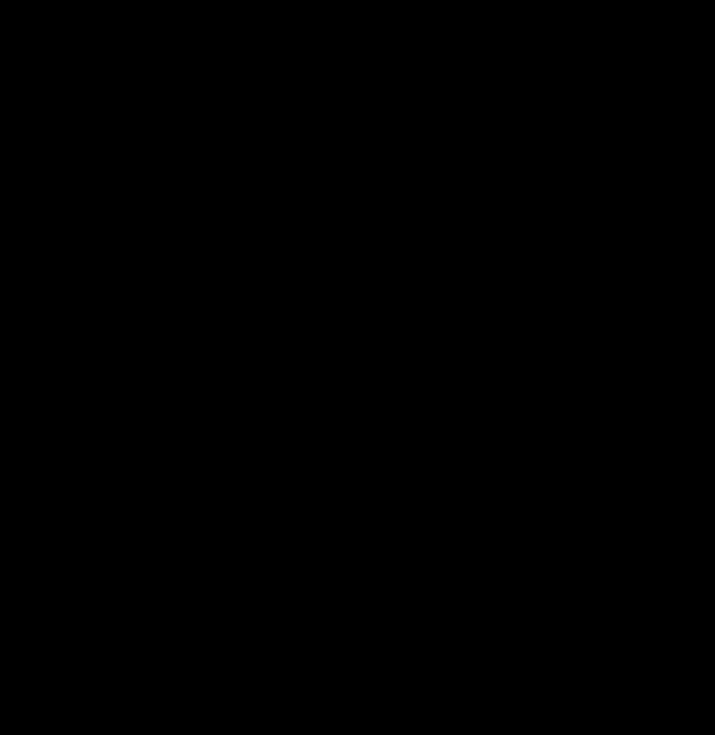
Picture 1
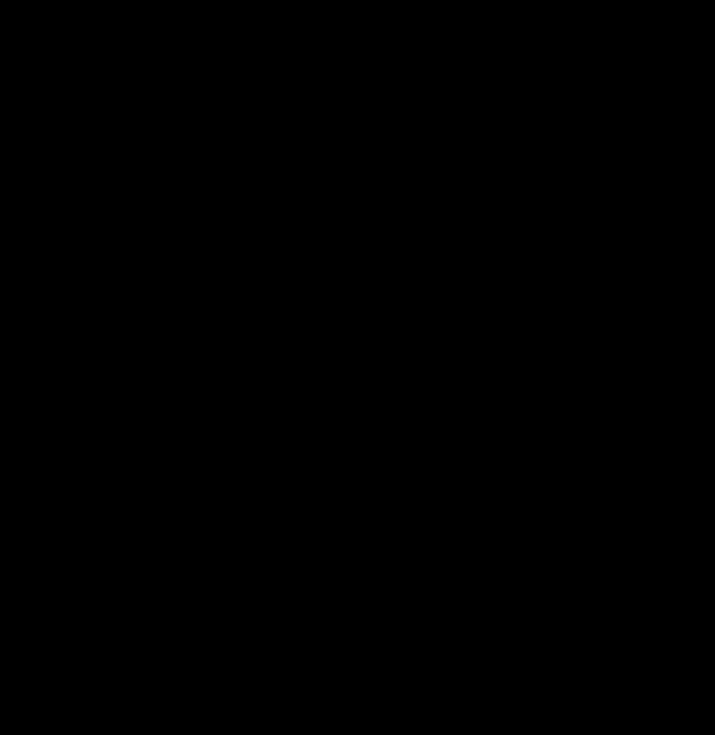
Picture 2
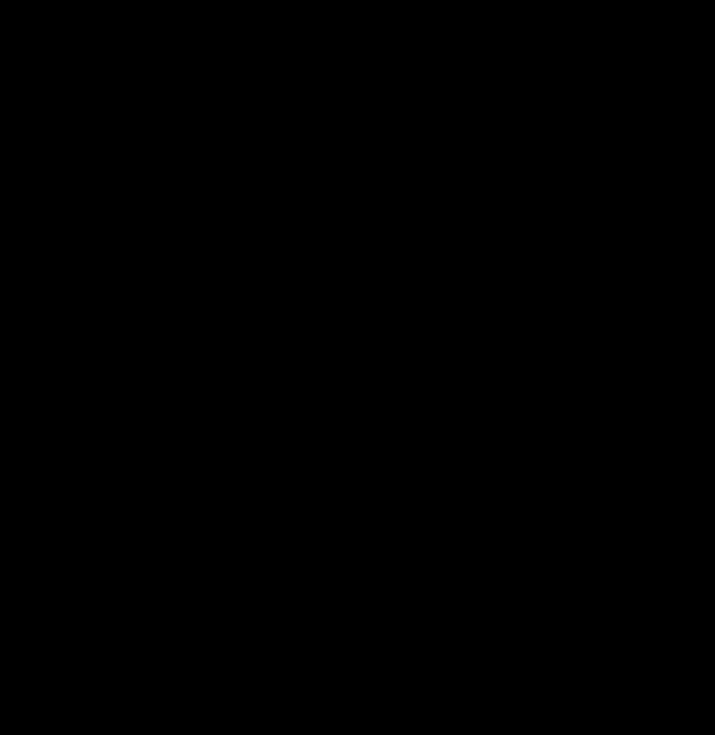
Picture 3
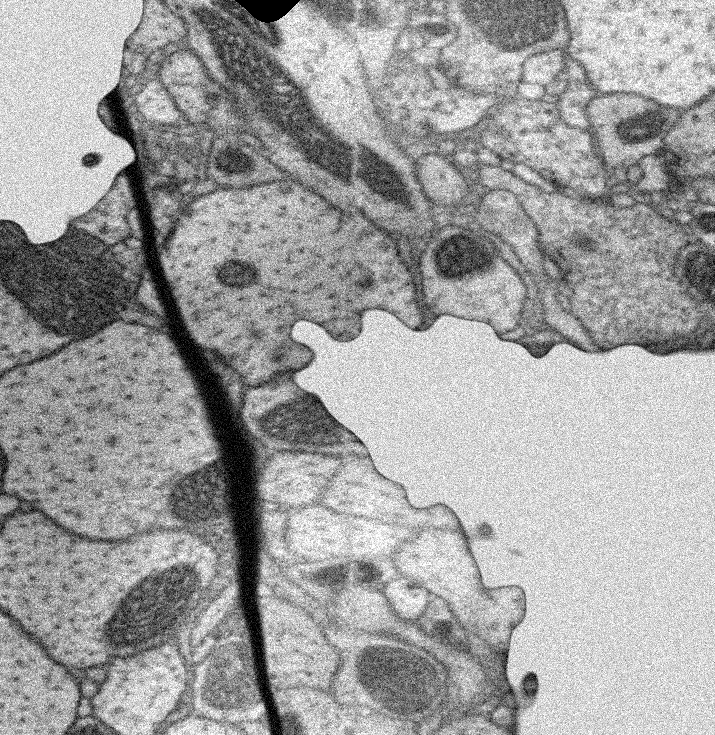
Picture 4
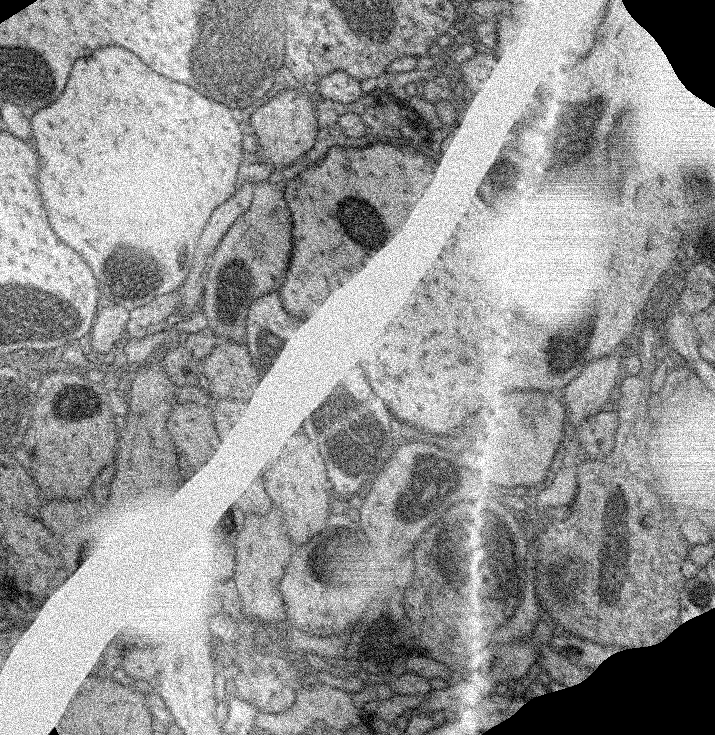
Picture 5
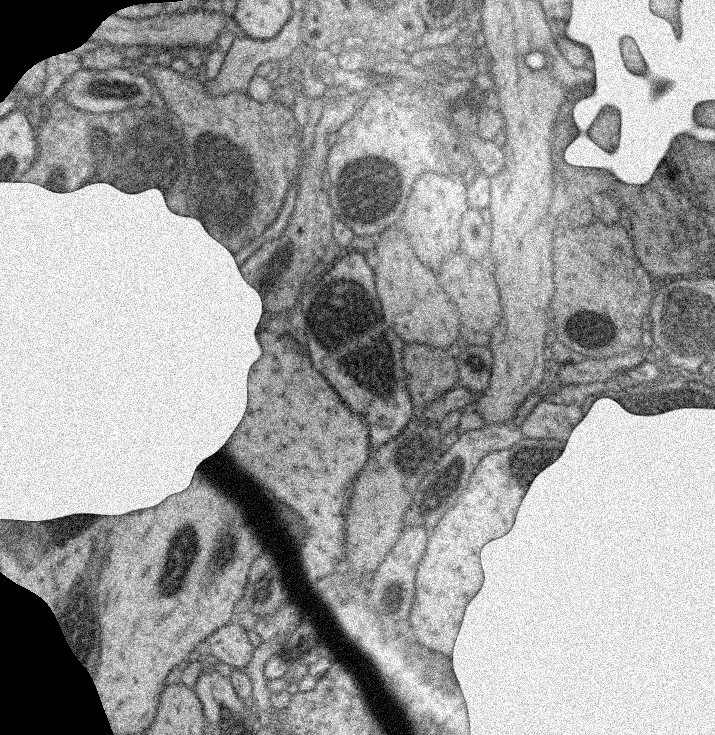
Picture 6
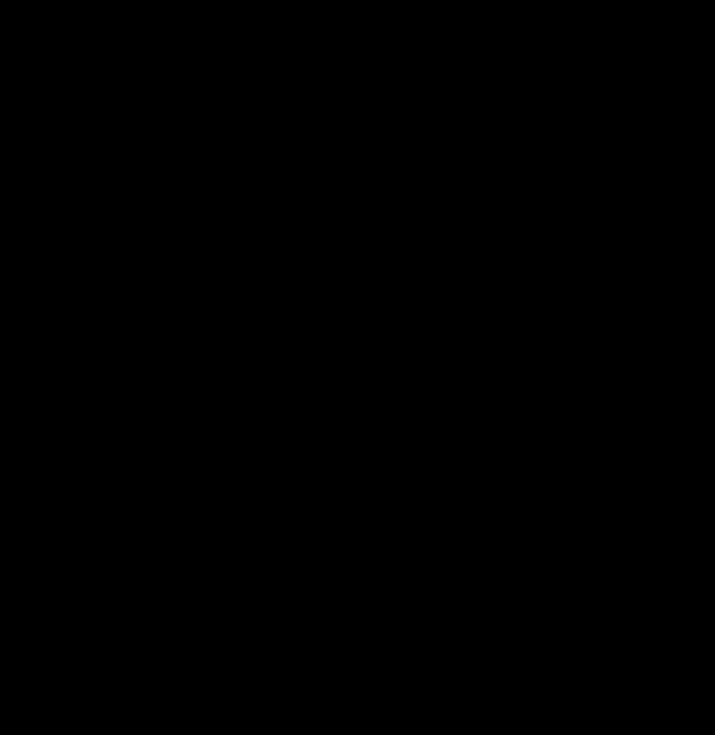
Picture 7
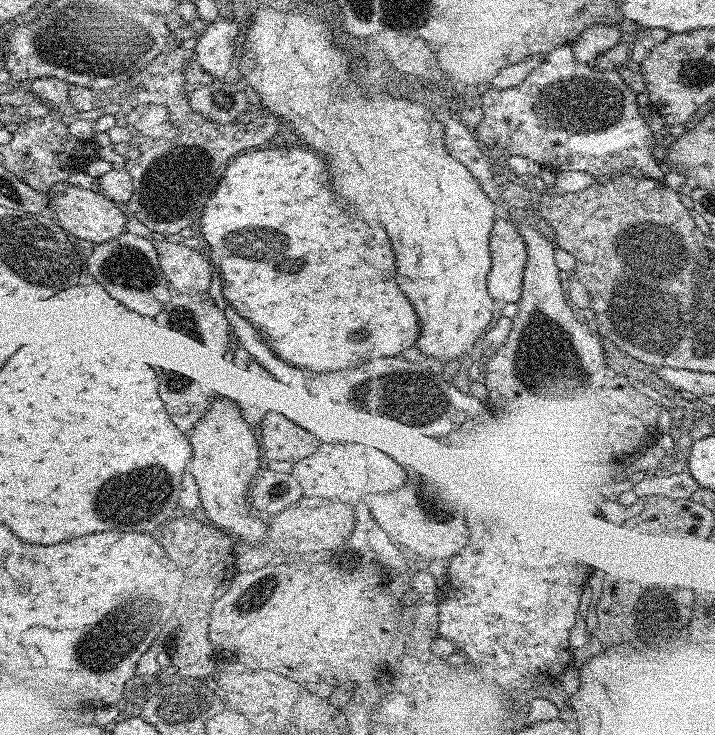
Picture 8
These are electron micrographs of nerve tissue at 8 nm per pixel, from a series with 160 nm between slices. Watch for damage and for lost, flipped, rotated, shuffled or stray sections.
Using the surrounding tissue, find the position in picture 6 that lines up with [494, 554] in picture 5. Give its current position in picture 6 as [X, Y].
[216, 193]

